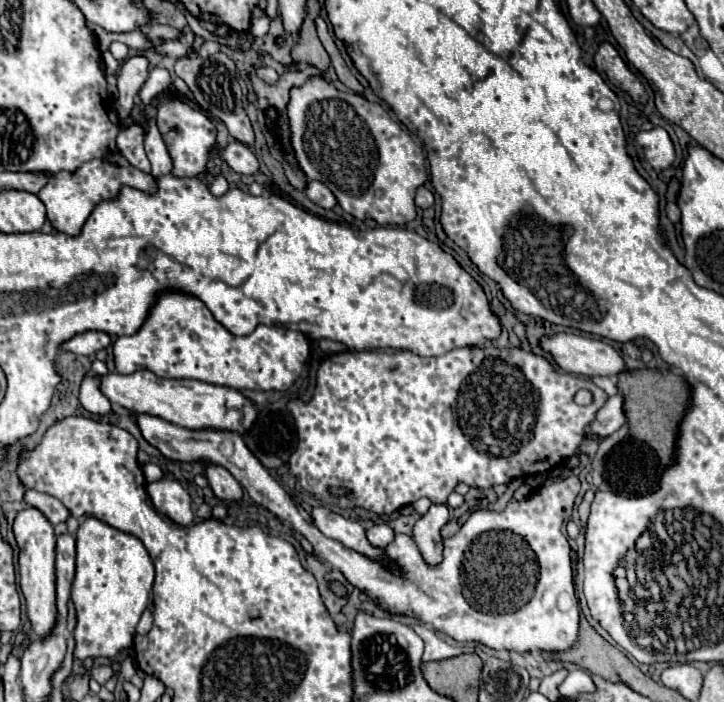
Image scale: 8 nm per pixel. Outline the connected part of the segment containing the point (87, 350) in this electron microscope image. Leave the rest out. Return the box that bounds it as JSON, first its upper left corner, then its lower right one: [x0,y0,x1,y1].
[62,332,110,354]

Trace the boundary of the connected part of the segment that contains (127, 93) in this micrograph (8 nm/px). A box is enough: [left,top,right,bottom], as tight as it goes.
[118,54,148,118]

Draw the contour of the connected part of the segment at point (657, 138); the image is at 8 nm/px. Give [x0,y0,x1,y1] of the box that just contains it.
[636,126,674,170]

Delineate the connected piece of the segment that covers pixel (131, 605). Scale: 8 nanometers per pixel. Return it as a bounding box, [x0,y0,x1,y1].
[72,518,154,658]

